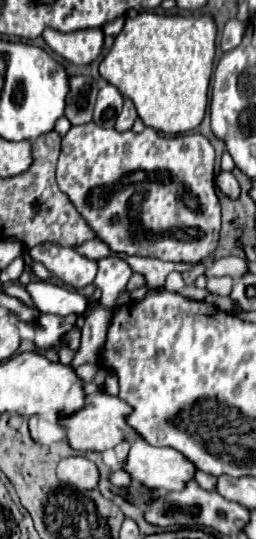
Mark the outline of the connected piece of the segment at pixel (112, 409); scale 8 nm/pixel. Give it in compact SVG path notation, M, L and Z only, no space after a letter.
M92 391L86 397L86 407L66 419L60 421L60 427L64 429L68 443L72 445L72 449L76 451L106 451L106 449L114 449L118 443L140 437L128 423L126 423L126 415L130 415L130 405L124 403L120 397L112 397L108 393L100 393L100 391Z

